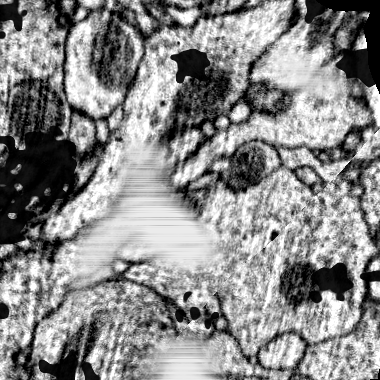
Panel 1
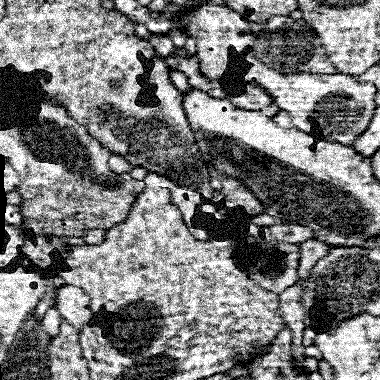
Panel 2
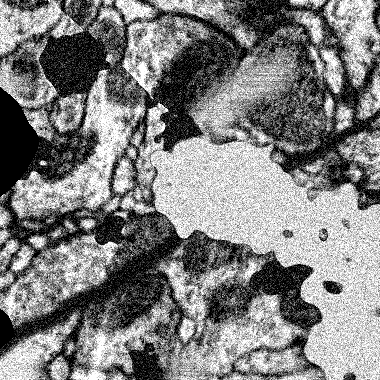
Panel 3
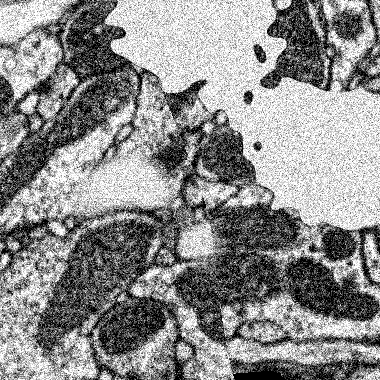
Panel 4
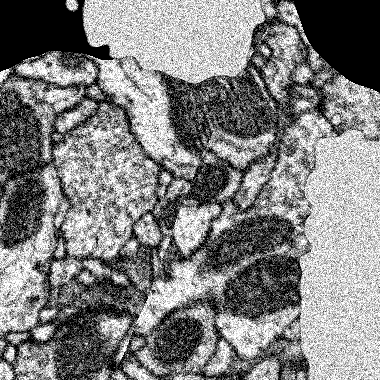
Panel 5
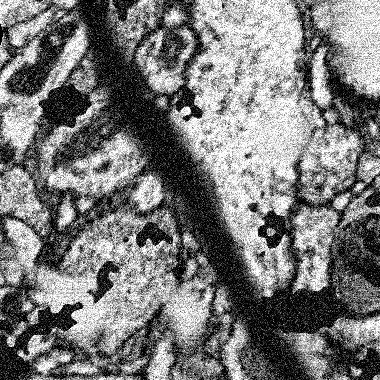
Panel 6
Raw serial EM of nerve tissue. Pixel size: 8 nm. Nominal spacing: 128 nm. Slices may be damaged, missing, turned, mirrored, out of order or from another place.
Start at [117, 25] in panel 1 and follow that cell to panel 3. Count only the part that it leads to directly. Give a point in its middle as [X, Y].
[73, 176]

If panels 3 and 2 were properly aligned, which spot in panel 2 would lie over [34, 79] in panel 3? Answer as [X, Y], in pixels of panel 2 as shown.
[319, 1]

